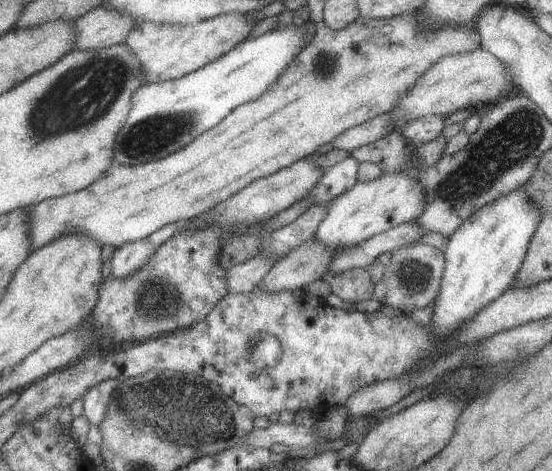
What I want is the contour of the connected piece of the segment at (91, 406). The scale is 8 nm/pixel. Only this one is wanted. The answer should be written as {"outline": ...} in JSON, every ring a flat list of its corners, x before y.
{"outline":[[109,379,94,384,81,397,83,415,92,425,99,425,107,412,108,404,113,398,113,393,120,385,119,380]]}

